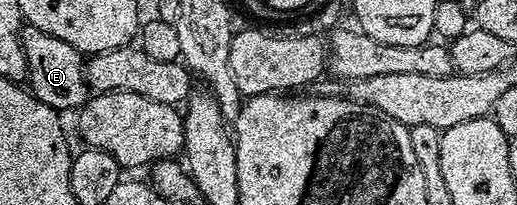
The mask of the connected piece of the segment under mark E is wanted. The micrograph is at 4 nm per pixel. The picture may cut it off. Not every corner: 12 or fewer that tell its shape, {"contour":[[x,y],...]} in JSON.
{"contour":[[26,24],[30,93],[59,112],[88,97],[84,56]]}

